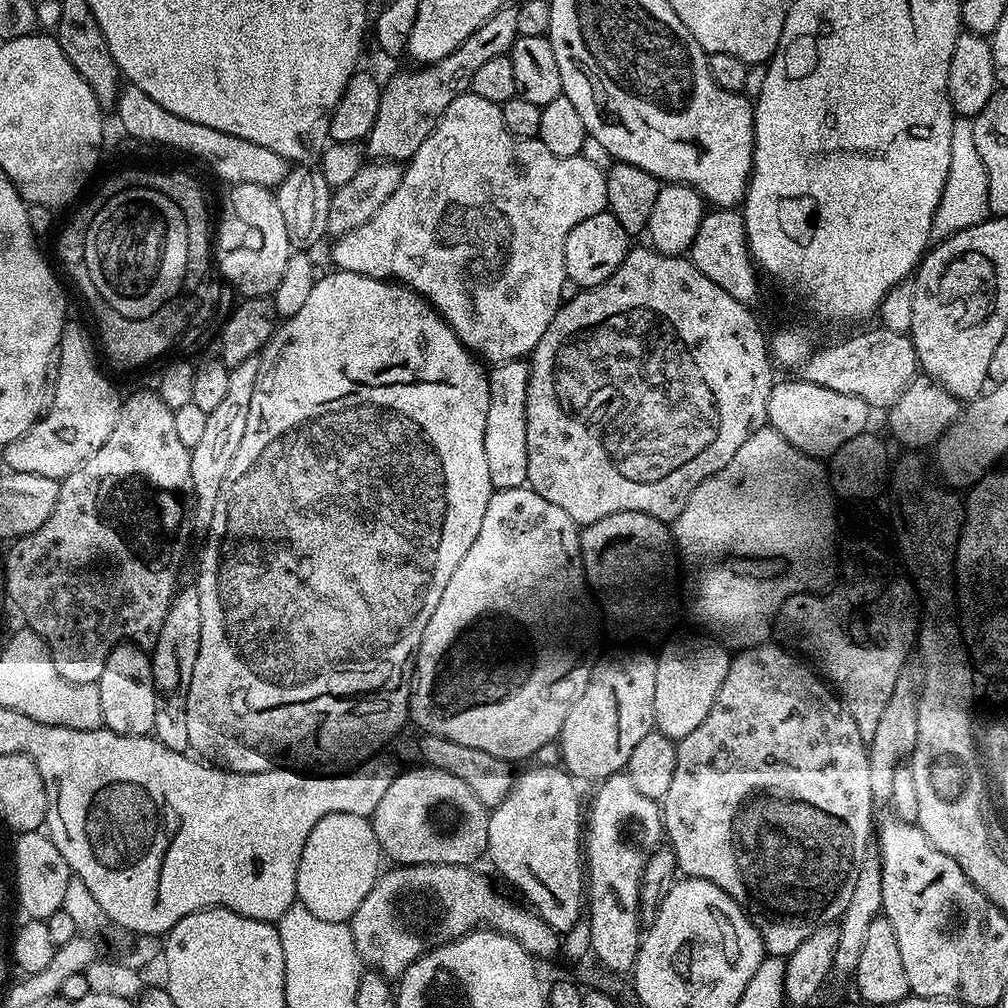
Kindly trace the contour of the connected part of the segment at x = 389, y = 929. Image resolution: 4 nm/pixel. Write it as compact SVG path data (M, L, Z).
M406 864L392 866L389 872L388 869L381 871L370 894L362 898L362 906L358 906L350 921L354 946L361 961L384 976L399 978L419 956L425 956L440 944L448 944L459 936L480 929L495 930L503 936L514 938L514 942L521 944L537 961L548 960L555 952L557 955L562 948L558 933L531 907L523 903L515 904L510 897L503 896L476 870L467 864Z

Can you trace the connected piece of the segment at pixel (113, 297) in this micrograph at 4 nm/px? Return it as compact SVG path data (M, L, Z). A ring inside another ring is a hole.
M126 188L117 196L111 196L92 219L86 234L86 270L90 270L90 278L94 286L98 286L98 294L123 316L150 315L171 301L184 283L186 256L187 222L182 210L162 192L152 188Z

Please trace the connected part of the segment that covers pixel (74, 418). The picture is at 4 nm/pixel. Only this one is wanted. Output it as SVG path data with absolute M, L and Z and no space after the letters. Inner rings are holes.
M72 326L65 327L64 335L60 338L58 368L59 364L60 373L56 376L56 393L52 396L52 405L49 408L47 405L46 411L30 430L26 430L26 434L14 438L14 442L3 445L5 469L61 481L65 476L74 474L74 470L81 468L91 456L98 454L98 446L102 446L102 442L110 438L110 430L114 430L118 422L121 393L116 393L115 386L100 373L100 368L96 365L96 356L92 353L91 342Z

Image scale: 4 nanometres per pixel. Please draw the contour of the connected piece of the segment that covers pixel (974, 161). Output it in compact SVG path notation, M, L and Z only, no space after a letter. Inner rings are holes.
M956 118L952 121L950 134L950 174L946 174L946 186L942 198L934 210L932 235L937 241L953 236L958 230L978 226L978 222L989 219L988 171L974 146L974 126L971 119Z

